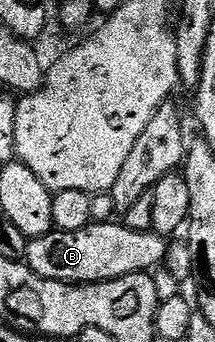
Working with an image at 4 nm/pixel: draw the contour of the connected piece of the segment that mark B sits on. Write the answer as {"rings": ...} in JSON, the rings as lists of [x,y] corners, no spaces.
{"rings":[[[121,222],[88,224],[81,230],[48,232],[30,239],[25,262],[40,277],[65,283],[97,283],[127,274],[152,271],[168,252],[166,237],[153,230],[129,228]]]}

